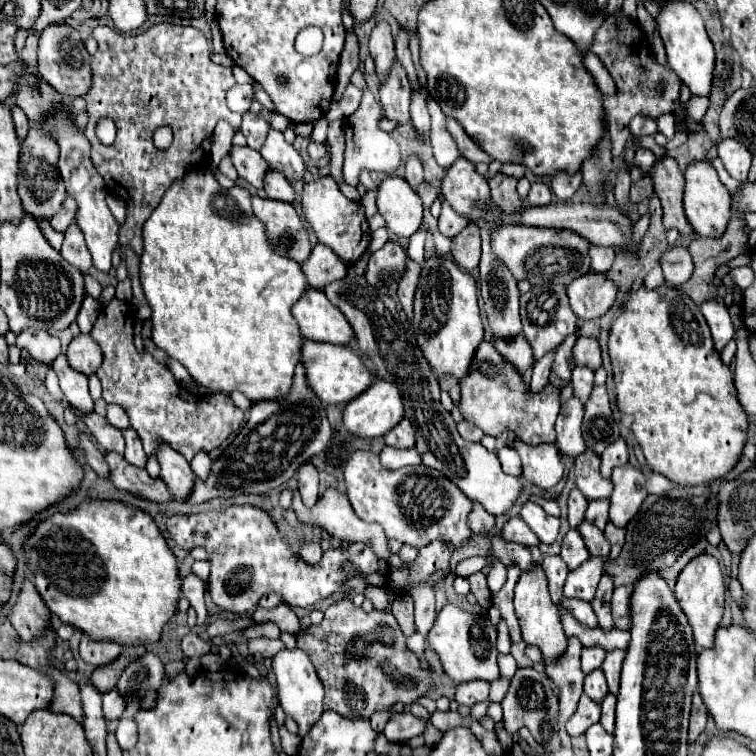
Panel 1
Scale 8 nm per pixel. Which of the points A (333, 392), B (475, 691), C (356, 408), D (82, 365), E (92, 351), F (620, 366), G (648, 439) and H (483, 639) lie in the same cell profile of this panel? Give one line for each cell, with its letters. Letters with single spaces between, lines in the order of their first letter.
A
B
C
D E
F G
H

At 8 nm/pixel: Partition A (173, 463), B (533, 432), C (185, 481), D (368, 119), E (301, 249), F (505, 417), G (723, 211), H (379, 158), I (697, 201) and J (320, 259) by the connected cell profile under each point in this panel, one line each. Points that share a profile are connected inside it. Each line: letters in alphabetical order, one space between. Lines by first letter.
A C
B F
D H
E
G I
J

